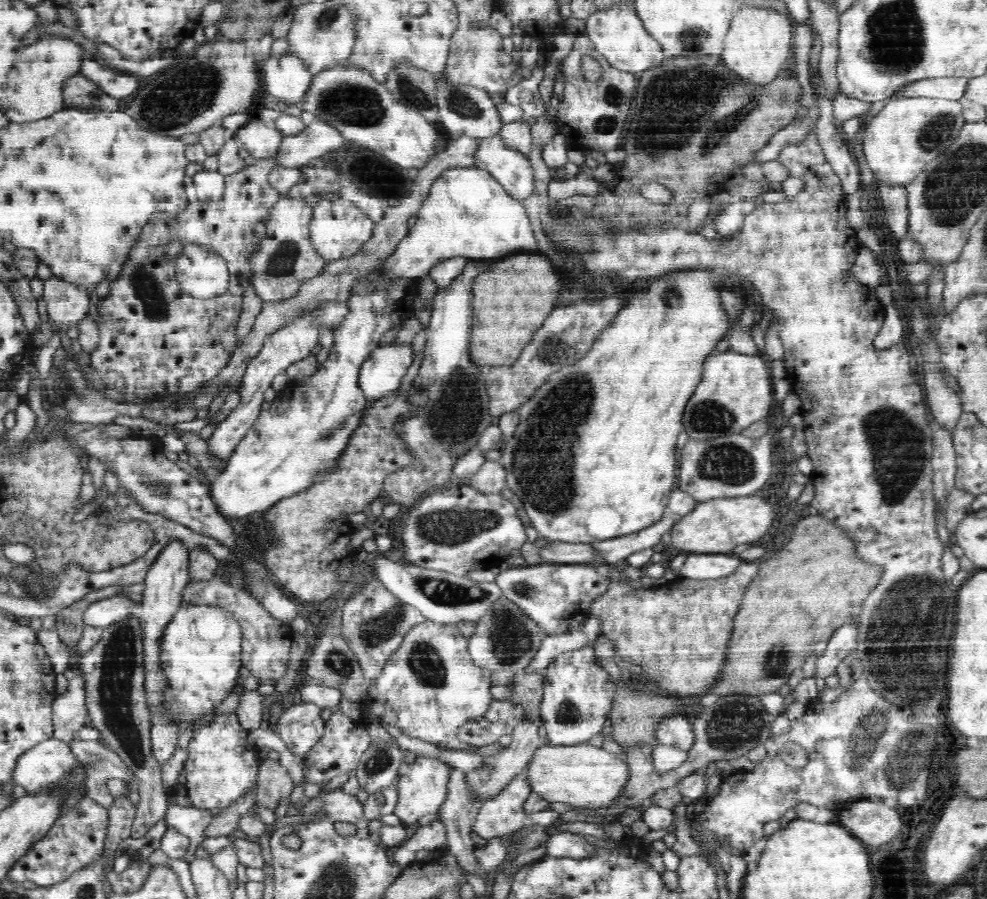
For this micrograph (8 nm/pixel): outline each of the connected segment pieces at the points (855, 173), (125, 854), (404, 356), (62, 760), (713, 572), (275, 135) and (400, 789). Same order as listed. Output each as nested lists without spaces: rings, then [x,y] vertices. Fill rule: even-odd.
[[[820,84],[818,107],[820,107],[820,118],[816,124],[816,142],[823,152],[825,161],[840,179],[845,194],[861,190],[859,166],[856,166],[854,155],[850,153],[846,136],[838,128],[832,102],[823,97],[822,84]]]
[[[164,820],[158,822],[142,838],[126,838],[117,849],[114,873],[126,872],[132,864],[148,864],[148,858],[153,852],[161,849],[164,834],[168,829],[164,827]]]
[[[378,342],[364,360],[360,385],[366,396],[377,401],[397,391],[410,366],[418,358],[412,342]]]
[[[47,738],[21,752],[16,759],[14,780],[27,792],[35,791],[56,780],[73,761],[69,744]]]
[[[689,553],[678,576],[697,583],[716,580],[736,572],[741,563],[728,553]]]
[[[257,117],[240,128],[235,136],[242,141],[252,160],[272,156],[283,140],[282,134]]]
[[[419,756],[399,773],[395,784],[397,797],[394,816],[398,817],[400,824],[410,826],[438,814],[447,797],[447,768],[448,766],[435,758]]]

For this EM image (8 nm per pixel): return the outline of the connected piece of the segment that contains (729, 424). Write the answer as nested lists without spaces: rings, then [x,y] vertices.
[[[730,349],[711,355],[704,367],[704,378],[684,412],[683,425],[689,438],[723,438],[768,416],[775,400],[770,361],[764,354],[748,355]]]

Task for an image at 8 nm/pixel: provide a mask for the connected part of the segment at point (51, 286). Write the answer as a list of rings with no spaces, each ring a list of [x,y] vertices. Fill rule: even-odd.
[[[50,277],[43,280],[42,300],[52,325],[52,332],[67,332],[70,326],[86,319],[92,298],[76,290],[71,284]]]

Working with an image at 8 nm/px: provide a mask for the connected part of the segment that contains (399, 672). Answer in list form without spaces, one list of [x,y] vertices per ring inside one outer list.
[[[427,619],[426,622],[411,628],[400,648],[384,665],[382,672],[369,682],[367,695],[357,703],[367,724],[378,722],[380,726],[396,726],[400,734],[408,738],[420,738],[442,750],[474,752],[480,749],[480,745],[461,741],[455,736],[456,729],[465,722],[479,719],[486,714],[495,700],[492,696],[492,673],[489,668],[474,664],[467,651],[467,639],[460,633],[456,623]]]

